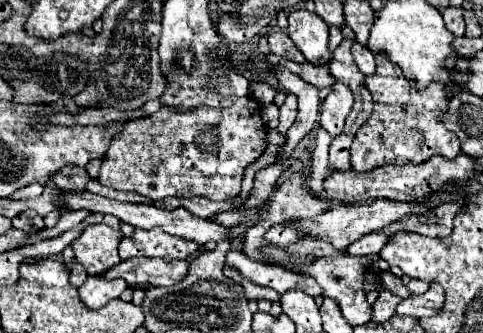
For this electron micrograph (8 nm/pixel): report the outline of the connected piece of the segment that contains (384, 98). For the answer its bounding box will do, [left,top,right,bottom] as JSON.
[352,54,460,172]

